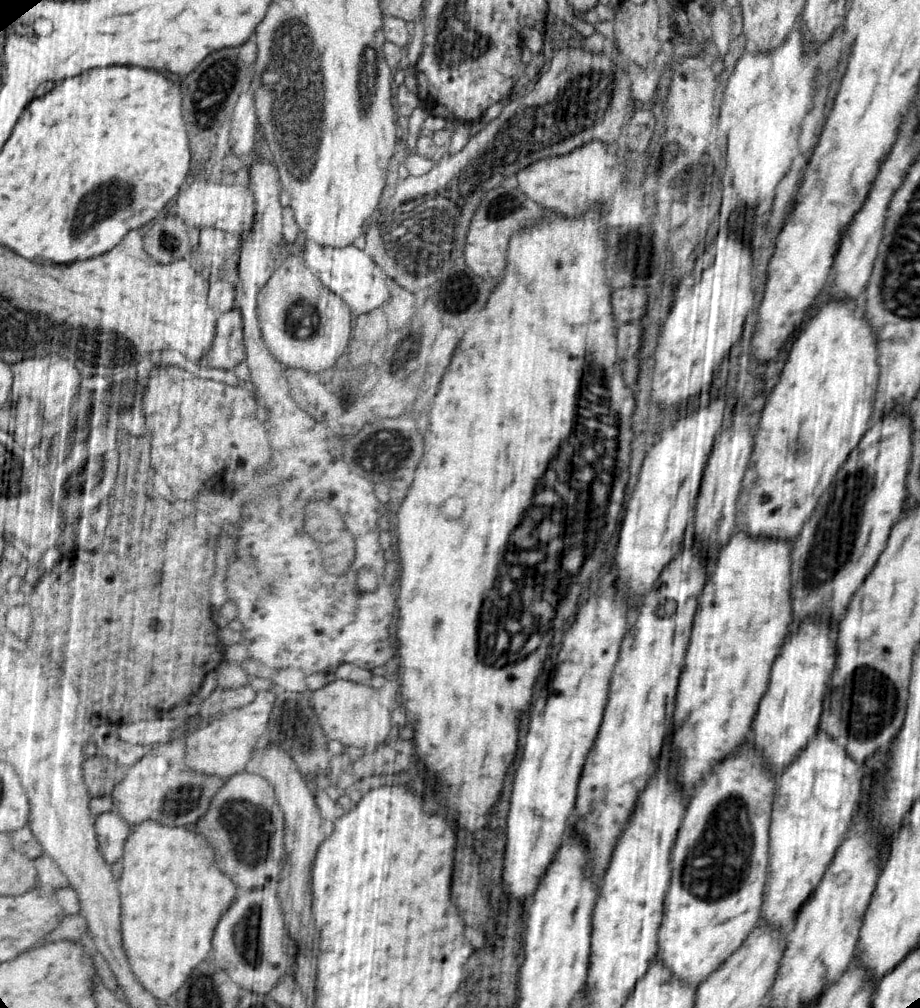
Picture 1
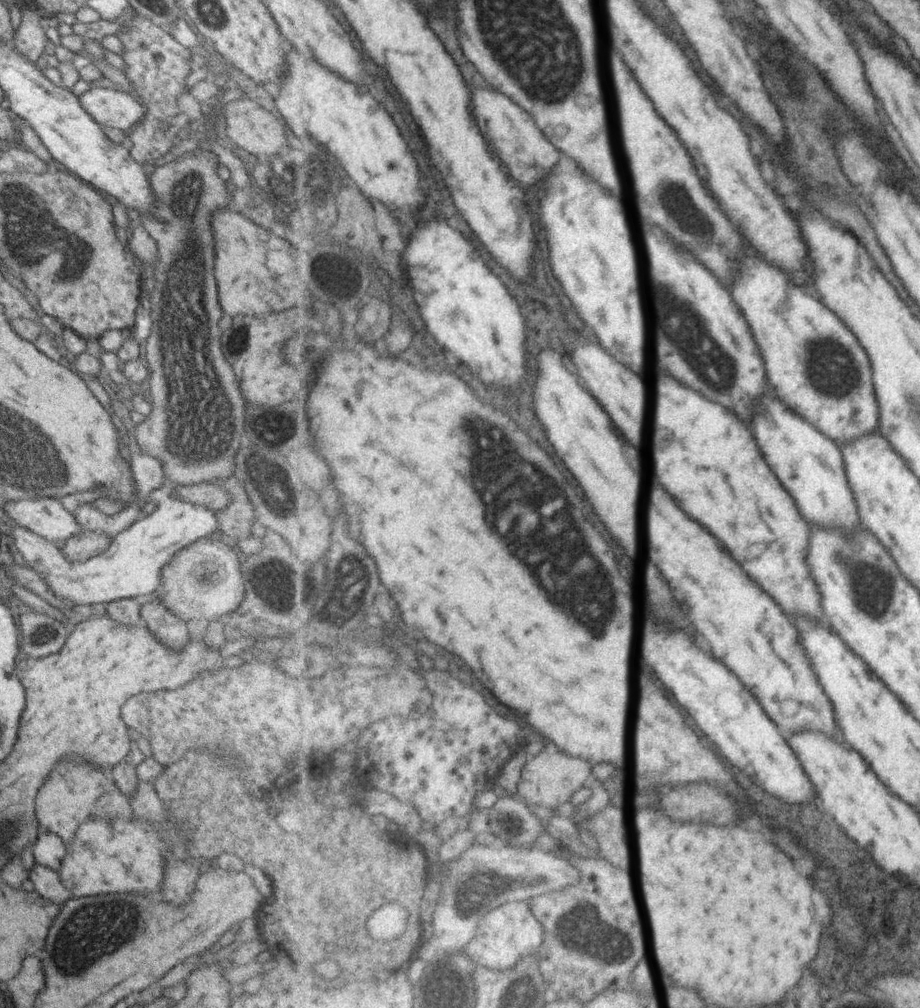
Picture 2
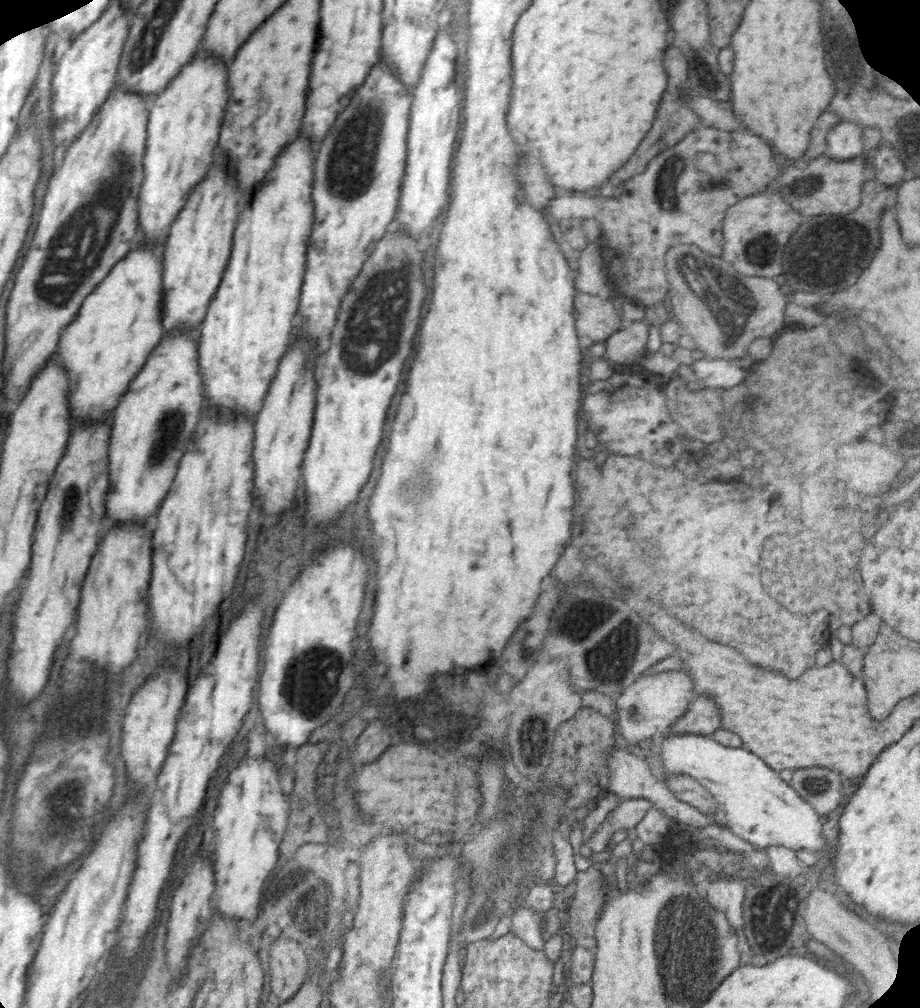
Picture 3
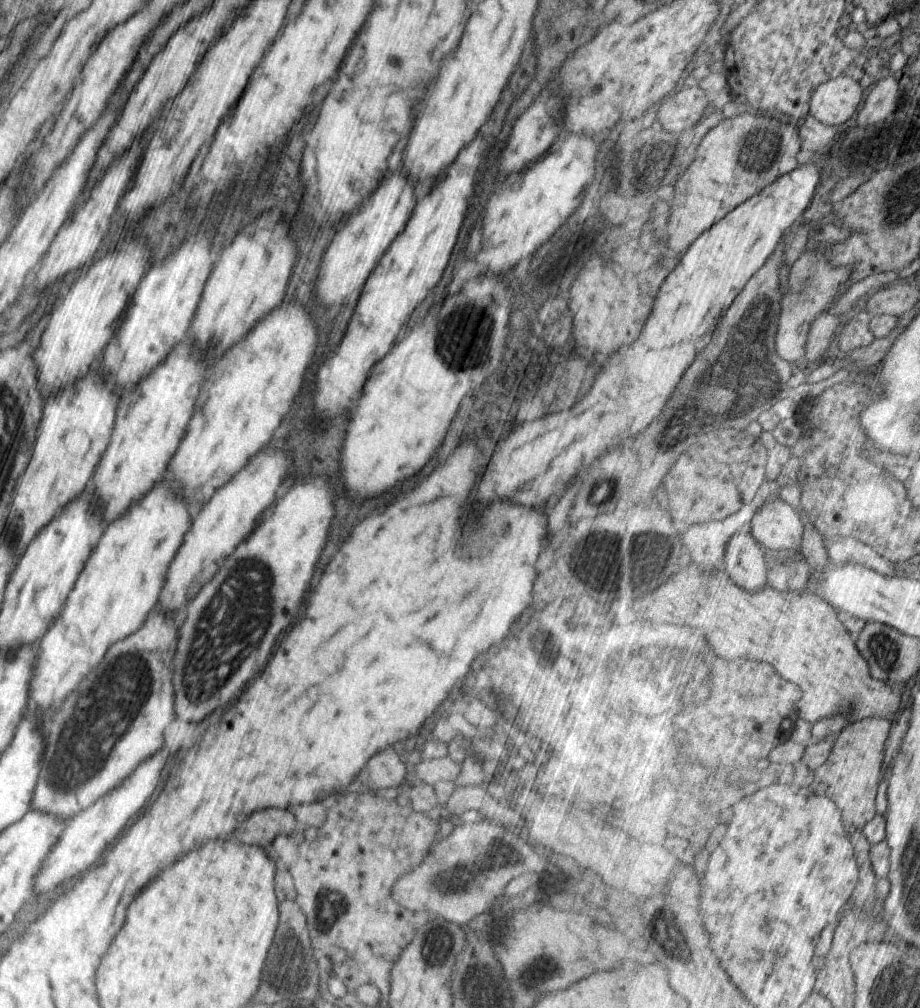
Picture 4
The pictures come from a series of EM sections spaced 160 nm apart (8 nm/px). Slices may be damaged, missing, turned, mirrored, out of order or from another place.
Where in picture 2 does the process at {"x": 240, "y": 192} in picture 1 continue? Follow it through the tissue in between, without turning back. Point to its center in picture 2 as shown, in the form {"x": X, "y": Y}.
{"x": 84, "y": 545}

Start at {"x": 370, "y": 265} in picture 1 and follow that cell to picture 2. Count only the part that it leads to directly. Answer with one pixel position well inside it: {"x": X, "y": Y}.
{"x": 133, "y": 565}

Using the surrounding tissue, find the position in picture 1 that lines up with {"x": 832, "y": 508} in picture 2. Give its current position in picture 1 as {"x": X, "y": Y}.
{"x": 755, "y": 796}

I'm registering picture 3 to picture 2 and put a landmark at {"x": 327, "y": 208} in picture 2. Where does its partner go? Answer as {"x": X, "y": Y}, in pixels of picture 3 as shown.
{"x": 305, "y": 851}

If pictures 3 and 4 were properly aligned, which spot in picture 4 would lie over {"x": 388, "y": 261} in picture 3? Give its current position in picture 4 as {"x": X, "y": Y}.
{"x": 205, "y": 654}

